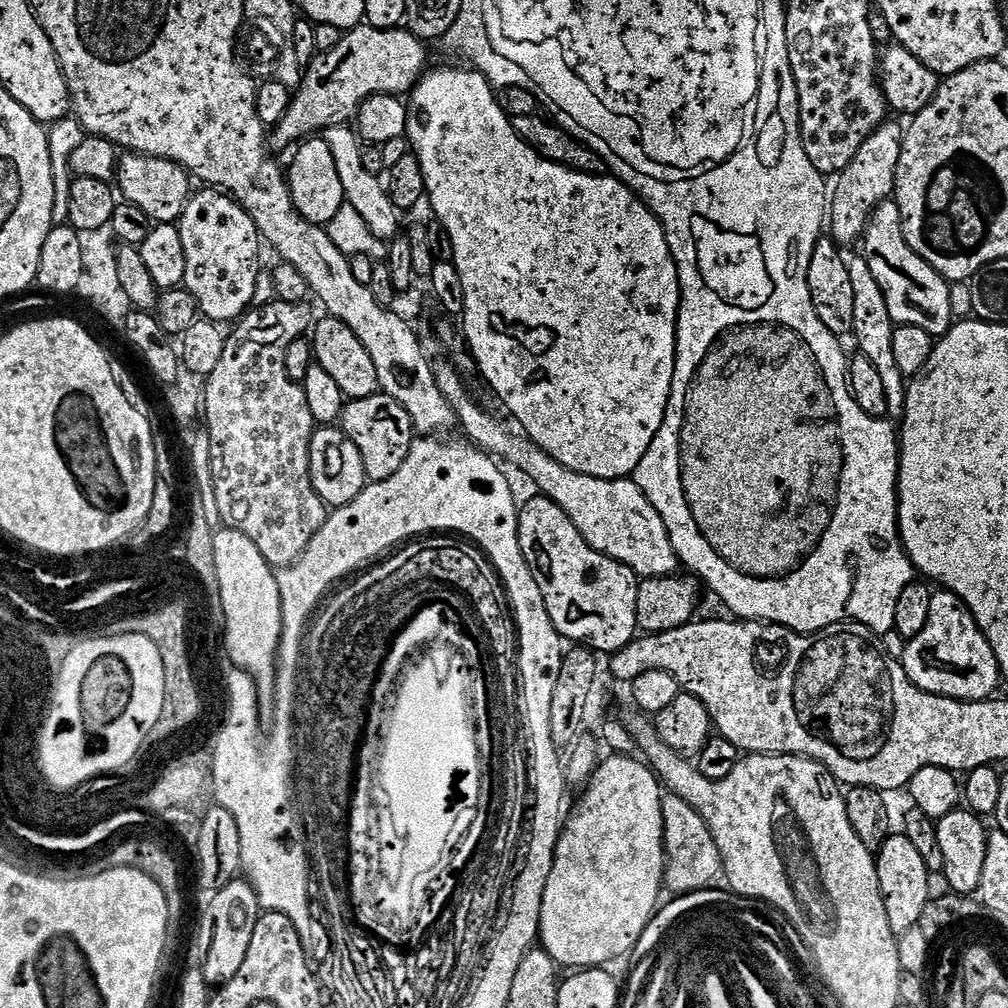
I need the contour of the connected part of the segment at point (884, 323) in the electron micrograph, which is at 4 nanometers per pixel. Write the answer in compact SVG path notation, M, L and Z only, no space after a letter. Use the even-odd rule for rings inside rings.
M863 258L857 259L857 264L854 263L849 267L848 273L850 274L850 282L854 285L854 326L852 327L852 336L858 347L859 355L870 358L871 364L878 369L878 374L882 378L882 387L886 389L886 406L888 407L888 416L891 417L893 421L899 422L904 419L904 393L906 391L906 378L902 374L902 370L898 370L898 362L894 359L894 330L897 325L893 324L890 318L890 310L886 306L886 298L882 294L882 286L878 286L878 282L874 282L874 274L870 274L870 266Z

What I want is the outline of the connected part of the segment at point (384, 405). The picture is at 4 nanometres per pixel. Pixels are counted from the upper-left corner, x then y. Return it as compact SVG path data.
M377 394L361 400L348 400L338 419L343 435L358 448L369 481L385 480L398 470L409 454L414 439L410 414L392 396Z

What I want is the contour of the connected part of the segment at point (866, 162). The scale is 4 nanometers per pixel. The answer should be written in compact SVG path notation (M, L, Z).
M885 122L875 128L862 142L858 154L835 177L836 189L830 192L830 224L833 237L863 237L868 221L878 204L883 204L896 191L896 171L900 161L900 149L904 147L905 129Z

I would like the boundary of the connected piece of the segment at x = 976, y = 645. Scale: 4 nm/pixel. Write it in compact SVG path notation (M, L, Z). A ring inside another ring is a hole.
M947 590L936 591L927 601L920 632L911 637L904 648L902 663L906 674L923 692L935 696L951 700L989 699L999 686L1002 673L988 637L976 625L963 600Z

